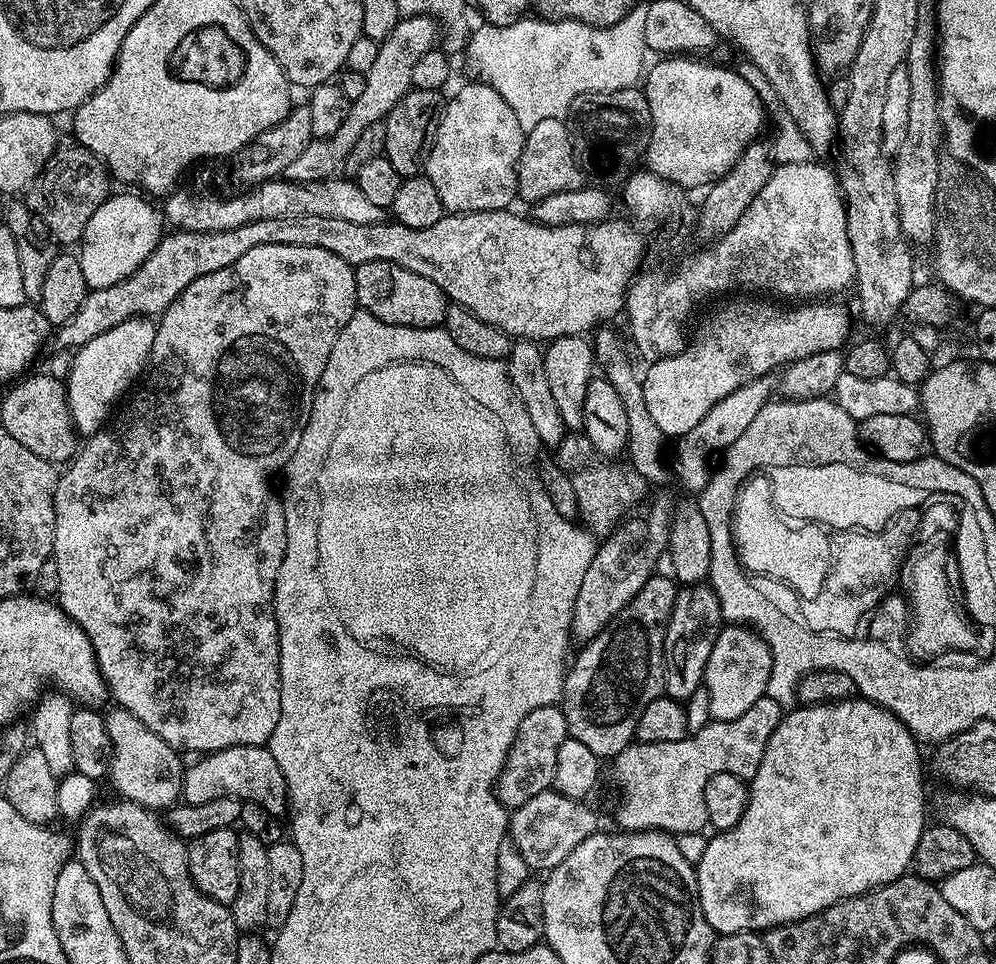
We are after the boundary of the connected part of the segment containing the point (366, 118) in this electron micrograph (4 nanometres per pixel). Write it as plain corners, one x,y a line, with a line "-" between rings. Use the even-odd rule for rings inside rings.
406,16
397,22
388,37
379,41
380,49
366,74
368,78
366,90
362,90
362,94
349,103
348,113
342,126
338,126
333,136
313,138
306,146
306,150
302,150
302,154
298,154
294,162
290,162
286,173
287,179
308,184
311,180
326,180
339,173
336,171
347,161
350,150
354,150
354,142
358,142
363,131
374,122
384,121
390,110
394,110
394,106
402,102
404,95
412,88
414,62
418,62
422,54
437,47
436,27
438,27
437,21
430,16

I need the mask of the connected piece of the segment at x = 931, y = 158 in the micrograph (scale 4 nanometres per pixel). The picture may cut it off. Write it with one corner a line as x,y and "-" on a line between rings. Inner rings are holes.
928,6
920,9
914,42
910,42
902,67
910,74
910,111
906,139
891,161
894,190
898,193
898,218
905,241
913,245
931,245
936,238
936,191
942,179
940,146
942,150
945,138
944,123
940,117
938,28
934,23
933,9
931,12

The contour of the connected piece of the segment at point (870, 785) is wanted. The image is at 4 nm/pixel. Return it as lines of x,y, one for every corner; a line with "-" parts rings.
849,698
830,704
806,704
796,706
789,714
781,715
770,742
766,742
766,754
758,762
758,770
748,784
748,809
742,814
738,826
725,832
716,832
702,854
702,862
694,865
698,882
698,898
702,914
712,927
713,933
729,936
739,932
760,932
779,928
781,924
792,924
807,916
818,914
824,908
834,906
840,900
862,896
871,888
881,888
883,884
894,882
913,867
912,859
926,827
924,820
924,768
920,765
921,745
898,717
878,706
873,700

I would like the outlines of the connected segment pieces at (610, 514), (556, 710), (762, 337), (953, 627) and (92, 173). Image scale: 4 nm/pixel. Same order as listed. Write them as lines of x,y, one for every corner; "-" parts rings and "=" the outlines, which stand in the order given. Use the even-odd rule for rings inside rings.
572,430
569,431
568,435
565,436
563,442
560,443
559,448
555,449
554,459
557,464
559,464
560,468
563,472
570,478
570,486
574,486
574,498
578,498
578,516
582,521
583,527
587,528
589,532
592,533
593,536
597,538
603,538
608,535
609,532
612,531
613,528
617,527
625,519
626,513
624,511
627,510
628,507
631,506
632,503
635,502
636,499
639,498
640,495
643,494
644,491
650,488
650,485
647,480
642,478
642,474
638,474
631,468
627,463
624,464
616,464
620,462
613,462
611,459
605,458
600,455
600,453
594,450
594,442
590,442
590,438
586,438
584,436
583,431
580,430
=
556,704
538,706
538,710
530,710
530,714
522,718
522,726
518,726
518,734
510,746
504,768
496,779
494,789
505,808
515,810
522,806
522,802
530,802
534,794
542,794
553,787
554,774
558,766
558,750
567,739
568,723
563,707
=
744,300
741,304
728,304
721,312
716,312
696,332
696,337
689,339
684,347
672,356
661,360
651,361
647,365
648,373
643,373
644,393
646,394
646,407
658,430
669,438
684,436
726,394
734,394
746,382
754,382
758,378
775,373
796,360
806,358
810,354
818,354
826,350
840,350
849,343
848,331
852,328
852,320
848,312
836,302
800,302
795,306
779,308
776,304
763,304
760,300
=
936,532
933,536
926,537
917,548
910,548
907,549
906,555
903,557
902,563
898,568
898,588
904,597
905,604
908,605
908,615
910,617
906,633
906,648
909,648
913,653
908,652
917,661
932,662
937,659
935,656
944,656
947,652
974,651
980,644
980,636
976,633
977,625
973,623
969,613
962,607
957,593
956,596
952,593
952,584
948,581
948,564
950,568
949,533
947,536
944,532
=
78,143
57,147
56,153
46,162
38,178
26,189
26,203
49,237
60,246
76,246
84,236
86,222
106,202
110,173
99,158

